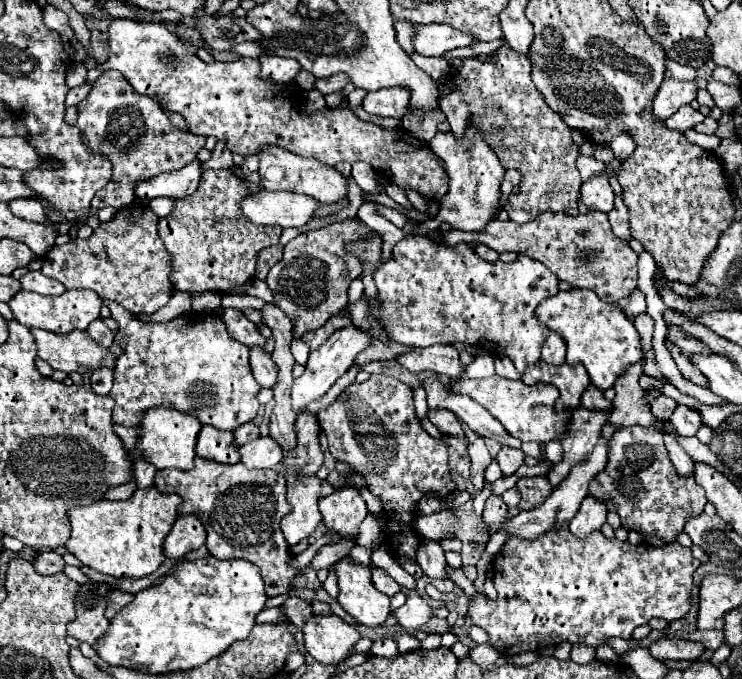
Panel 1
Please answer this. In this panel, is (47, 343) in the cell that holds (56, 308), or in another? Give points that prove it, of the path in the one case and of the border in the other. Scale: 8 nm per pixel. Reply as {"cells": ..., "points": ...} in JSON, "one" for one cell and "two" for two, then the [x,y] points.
{"cells":"two","points":[[30,329],[36,327],[37,329],[49,330],[50,332],[58,334],[69,334],[72,330],[77,329],[81,331],[86,331]]}

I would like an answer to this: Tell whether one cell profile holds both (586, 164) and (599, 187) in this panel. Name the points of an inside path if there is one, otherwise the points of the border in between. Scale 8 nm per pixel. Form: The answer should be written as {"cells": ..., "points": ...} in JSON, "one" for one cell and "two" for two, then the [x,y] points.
{"cells":"two","points":[[583,181],[588,180],[588,178],[591,176],[599,174],[601,171],[605,171]]}

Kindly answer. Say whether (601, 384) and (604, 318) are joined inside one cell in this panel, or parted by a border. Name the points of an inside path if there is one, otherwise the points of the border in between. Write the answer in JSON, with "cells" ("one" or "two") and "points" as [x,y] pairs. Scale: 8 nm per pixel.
{"cells":"one","points":[[598,368]]}

